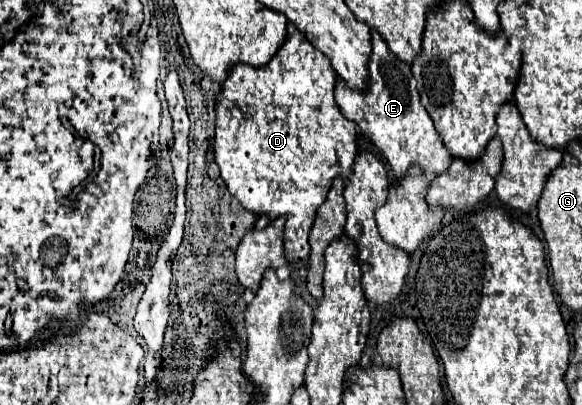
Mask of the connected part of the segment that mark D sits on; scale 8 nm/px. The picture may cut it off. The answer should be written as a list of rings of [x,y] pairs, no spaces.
[[[287,25],[287,39],[283,43],[283,47],[273,55],[273,59],[261,67],[249,67],[249,65],[235,65],[231,71],[229,71],[229,77],[227,81],[223,83],[223,91],[221,95],[217,97],[217,129],[215,129],[215,163],[219,165],[221,169],[221,177],[223,181],[227,183],[229,187],[229,193],[233,197],[239,199],[241,207],[247,209],[247,211],[253,211],[255,215],[261,215],[261,217],[267,217],[267,219],[275,219],[275,217],[287,217],[285,219],[285,257],[287,257],[287,263],[289,265],[299,265],[299,267],[307,267],[307,259],[309,259],[309,231],[311,231],[311,225],[313,225],[313,219],[315,219],[315,213],[317,209],[321,207],[321,203],[327,199],[327,191],[329,191],[329,185],[335,177],[349,177],[353,173],[353,163],[355,163],[355,157],[359,155],[359,147],[357,147],[357,129],[355,129],[355,123],[345,119],[341,109],[337,107],[335,103],[335,83],[337,83],[337,73],[335,69],[331,67],[329,59],[317,51],[307,39],[305,35],[295,27],[295,25]]]

